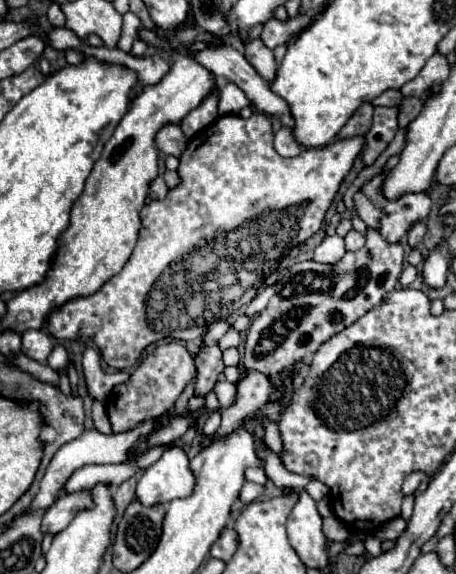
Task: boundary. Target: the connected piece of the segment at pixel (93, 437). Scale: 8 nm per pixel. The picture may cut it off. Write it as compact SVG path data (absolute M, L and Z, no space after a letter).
M153 419L141 423L141 425L135 427L133 431L119 433L119 435L103 435L103 433L91 429L91 431L85 431L85 433L83 433L81 437L77 437L75 441L69 441L67 445L63 445L63 447L55 453L55 457L51 459L49 469L47 469L45 477L41 479L41 491L39 491L39 495L35 497L35 501L31 503L29 511L31 511L31 509L47 509L47 507L55 501L57 489L59 489L59 487L69 479L69 475L71 475L73 471L77 471L79 467L89 465L89 463L99 463L99 465L101 465L101 463L121 463L121 461L125 461L125 459L127 459L127 451L133 447L133 443L137 441L137 437L143 435L143 433L149 433L151 429L153 429Z

